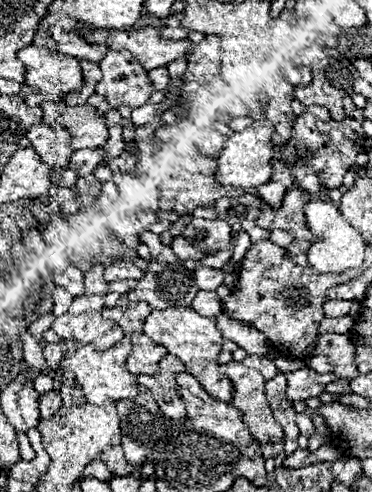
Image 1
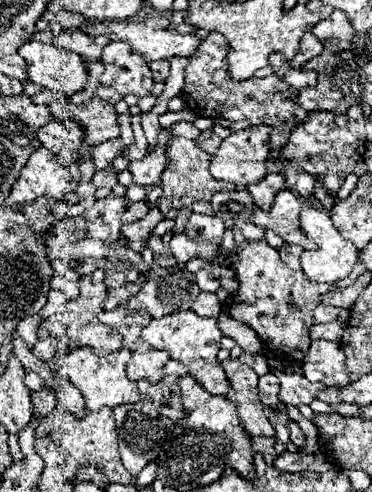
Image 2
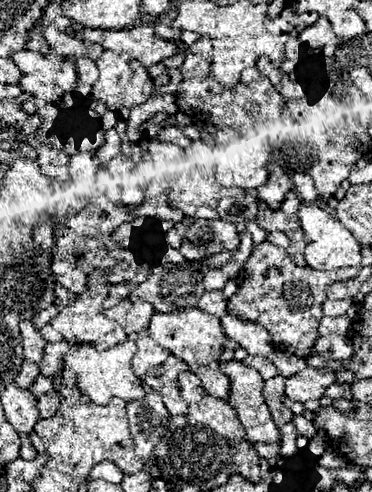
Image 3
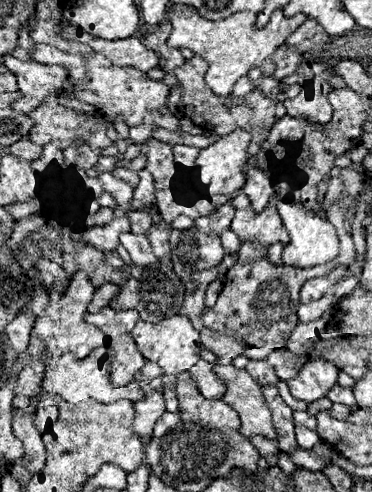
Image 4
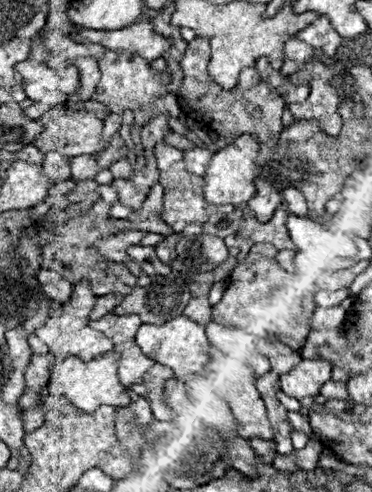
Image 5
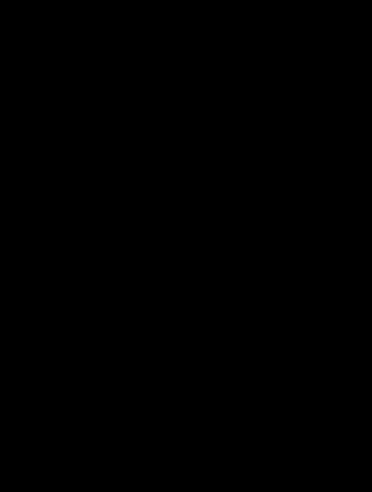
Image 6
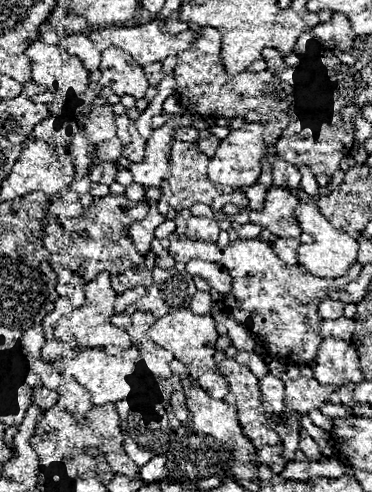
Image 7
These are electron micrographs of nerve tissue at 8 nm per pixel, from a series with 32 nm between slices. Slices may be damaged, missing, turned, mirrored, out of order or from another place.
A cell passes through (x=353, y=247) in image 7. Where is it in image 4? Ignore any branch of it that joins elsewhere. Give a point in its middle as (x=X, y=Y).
(x=312, y=241)

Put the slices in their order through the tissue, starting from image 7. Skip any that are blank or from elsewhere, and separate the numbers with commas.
7, 2, 1, 3, 5, 4

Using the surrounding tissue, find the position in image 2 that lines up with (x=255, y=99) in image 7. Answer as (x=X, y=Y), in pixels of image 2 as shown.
(x=262, y=102)

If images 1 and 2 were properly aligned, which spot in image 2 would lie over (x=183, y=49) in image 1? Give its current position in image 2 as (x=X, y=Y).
(x=185, y=44)

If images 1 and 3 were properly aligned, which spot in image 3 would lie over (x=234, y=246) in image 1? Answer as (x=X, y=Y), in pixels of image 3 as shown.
(x=239, y=244)

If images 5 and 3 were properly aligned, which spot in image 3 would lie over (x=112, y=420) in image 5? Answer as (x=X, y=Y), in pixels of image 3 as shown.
(x=126, y=413)

